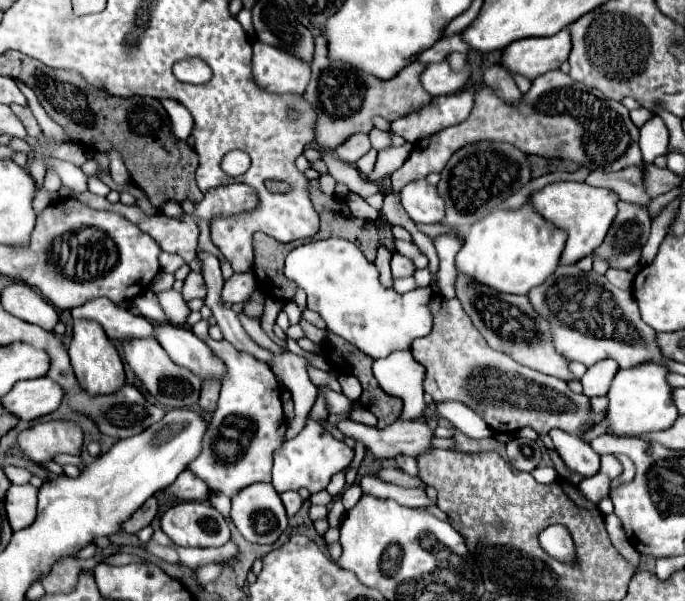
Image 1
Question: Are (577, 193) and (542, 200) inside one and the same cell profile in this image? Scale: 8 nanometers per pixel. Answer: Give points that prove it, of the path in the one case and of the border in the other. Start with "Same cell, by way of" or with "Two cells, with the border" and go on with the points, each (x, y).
Same cell, by way of (563, 191)

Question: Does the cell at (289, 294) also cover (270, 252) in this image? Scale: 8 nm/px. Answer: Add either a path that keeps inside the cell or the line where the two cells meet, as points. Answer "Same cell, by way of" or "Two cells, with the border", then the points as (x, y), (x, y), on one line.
Same cell, by way of (272, 276)

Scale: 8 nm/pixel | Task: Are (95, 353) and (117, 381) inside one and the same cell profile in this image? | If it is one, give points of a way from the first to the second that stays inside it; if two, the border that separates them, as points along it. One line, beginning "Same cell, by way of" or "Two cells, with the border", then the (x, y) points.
Same cell, by way of (88, 360)

